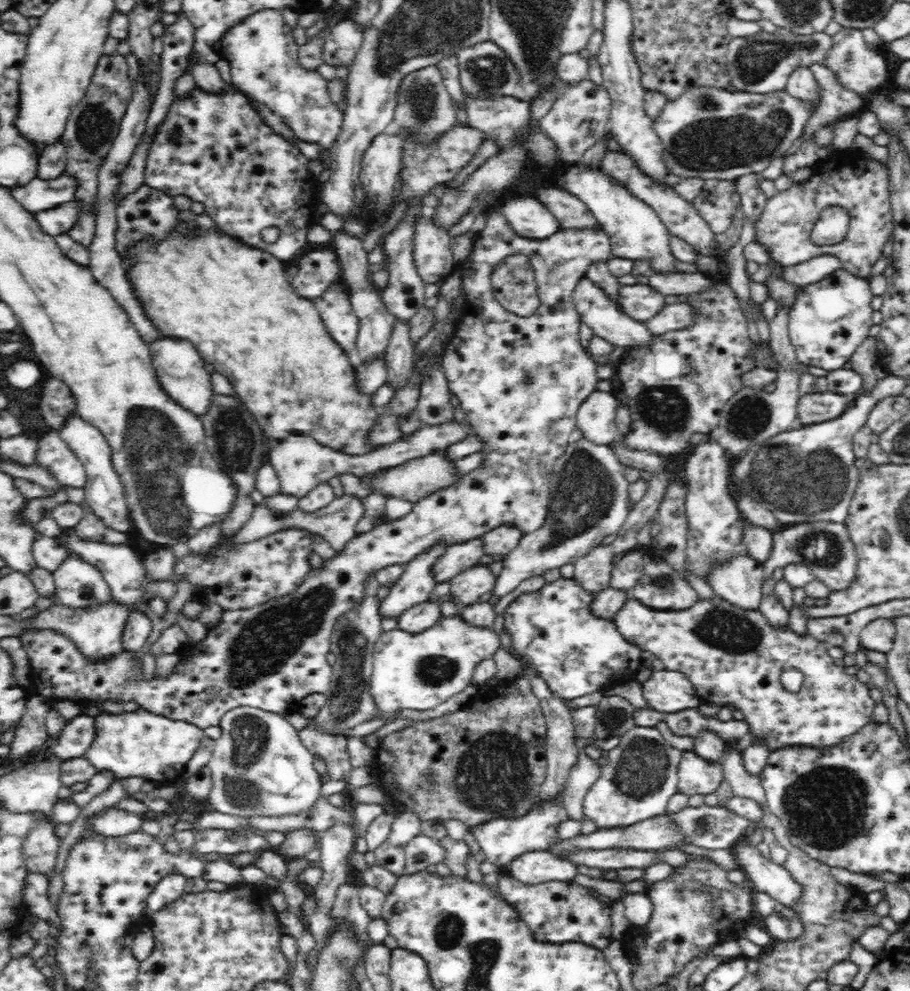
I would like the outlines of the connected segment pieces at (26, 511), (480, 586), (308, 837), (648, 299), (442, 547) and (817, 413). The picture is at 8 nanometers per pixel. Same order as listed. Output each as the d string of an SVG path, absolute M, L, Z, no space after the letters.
M61 484L58 490L50 496L34 496L34 498L24 498L19 509L11 516L13 522L22 526L29 526L36 529L38 524L46 518L53 518L56 506L68 502L68 485Z
M478 564L450 579L451 591L462 601L470 601L494 588L496 574L488 564Z
M307 825L286 829L282 834L284 836L278 842L278 846L273 846L270 850L286 860L305 858L311 852L316 851L321 837L320 831L309 828Z
M632 284L620 288L620 301L624 312L634 320L646 323L664 310L666 295L650 285Z
M446 537L418 552L410 562L403 564L401 578L390 588L390 593L379 605L381 614L400 616L414 604L427 601L437 585L435 570L438 560L446 554L449 546Z
M828 389L808 395L801 395L797 416L802 424L812 424L834 419L856 404L856 394L845 395Z

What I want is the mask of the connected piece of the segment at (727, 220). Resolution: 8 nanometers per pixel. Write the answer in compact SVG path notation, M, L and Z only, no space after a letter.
M717 178L703 180L701 194L691 202L701 218L704 218L714 233L726 232L736 212L732 202L734 186Z

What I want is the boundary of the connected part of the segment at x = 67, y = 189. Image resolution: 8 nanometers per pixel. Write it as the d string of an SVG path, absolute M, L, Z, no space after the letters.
M63 172L54 178L36 177L27 185L11 187L15 200L31 214L73 201L75 184Z

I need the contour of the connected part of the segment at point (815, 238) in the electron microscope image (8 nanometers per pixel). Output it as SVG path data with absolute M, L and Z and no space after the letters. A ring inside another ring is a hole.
M828 206L820 212L816 224L812 227L812 244L820 246L842 240L848 227L848 212L842 206Z

